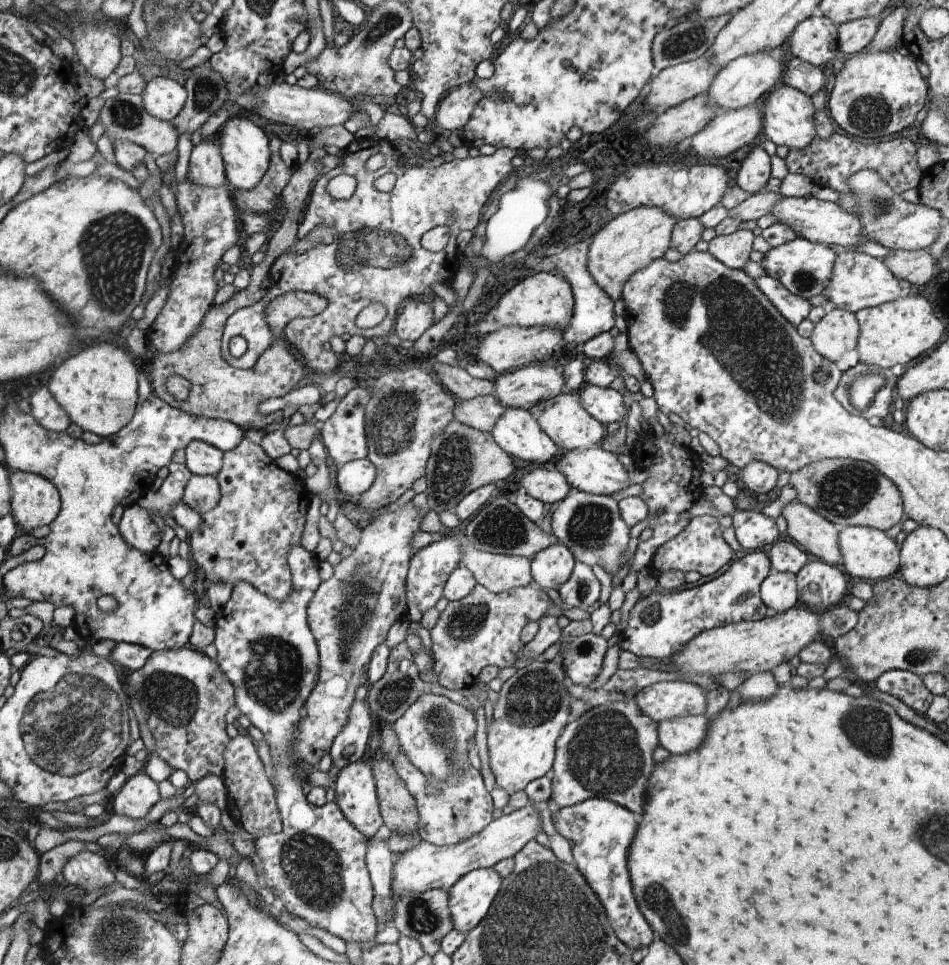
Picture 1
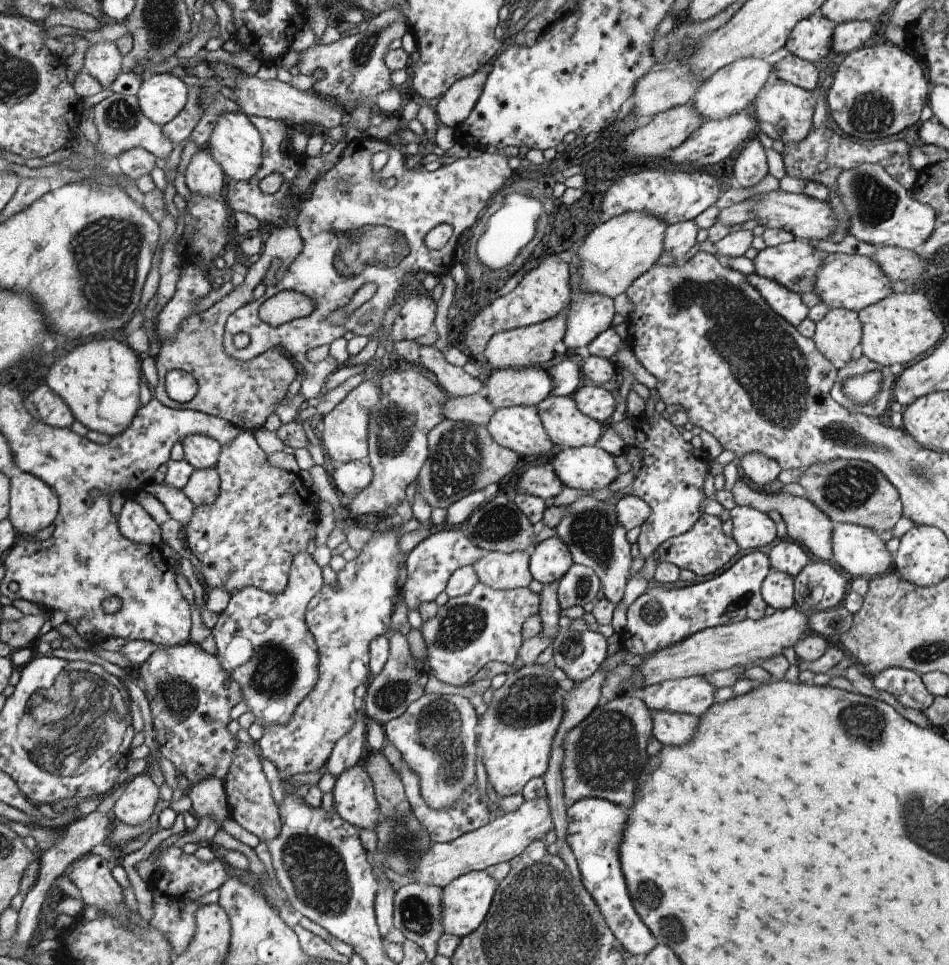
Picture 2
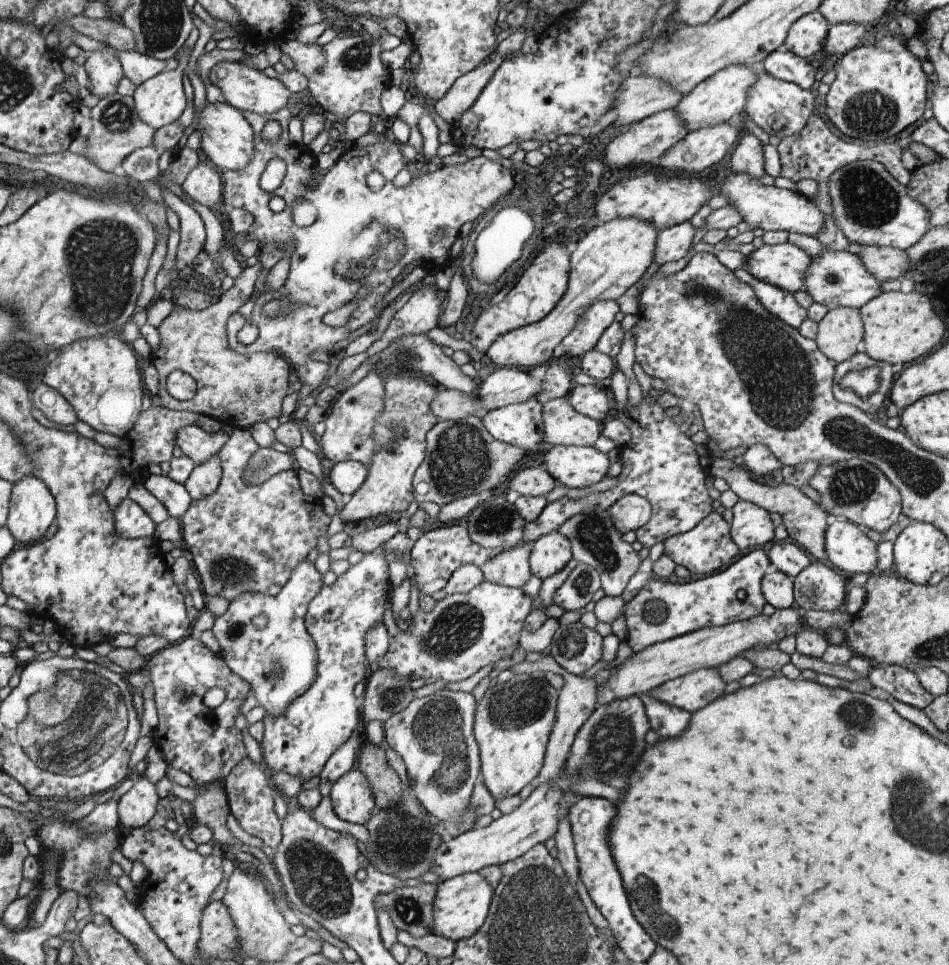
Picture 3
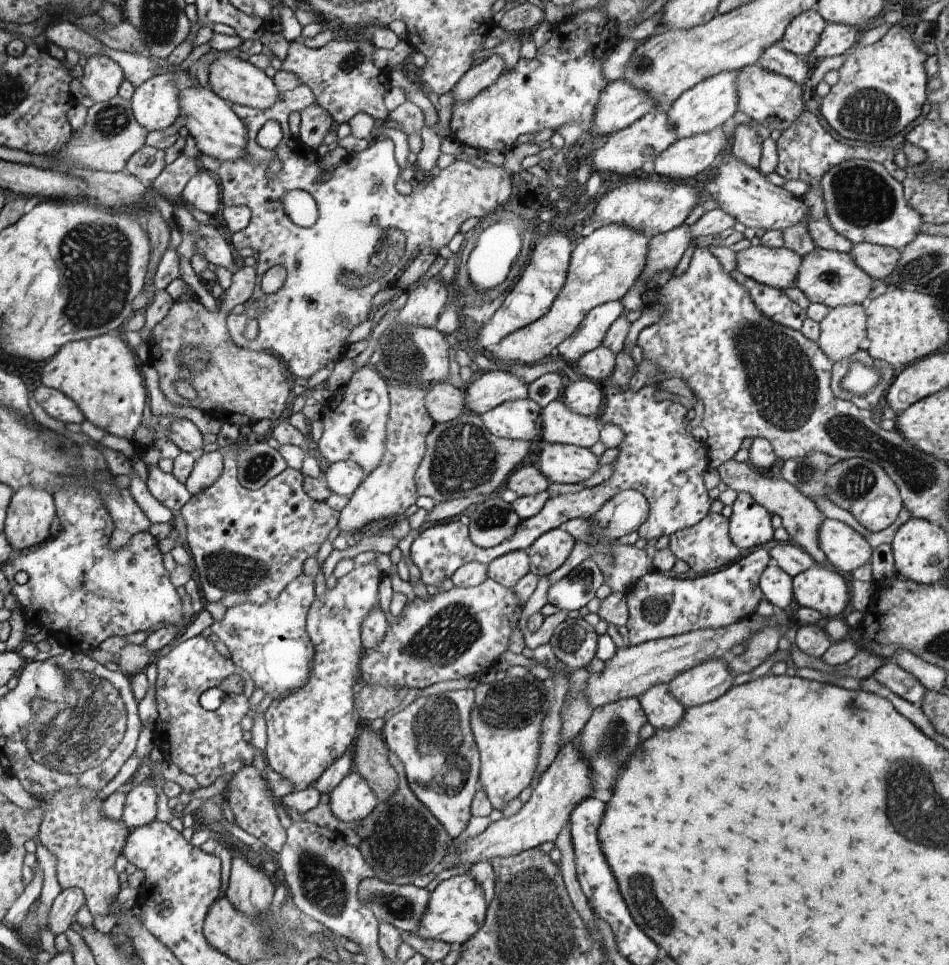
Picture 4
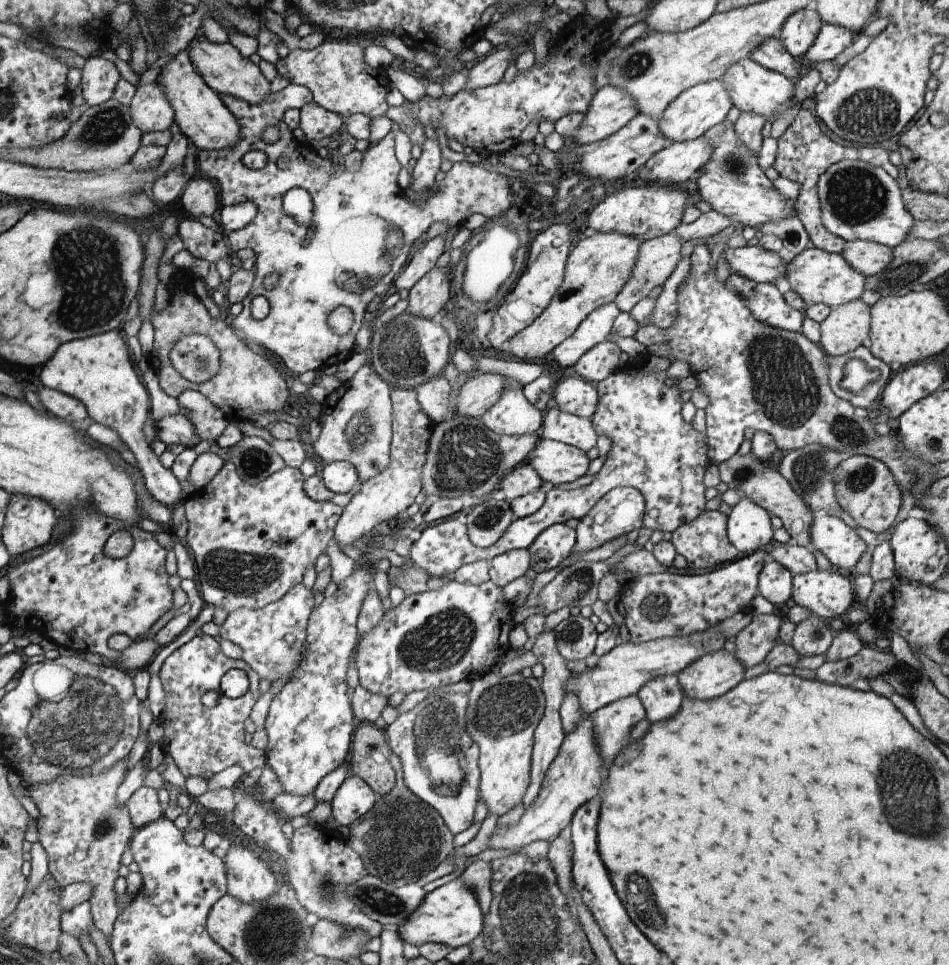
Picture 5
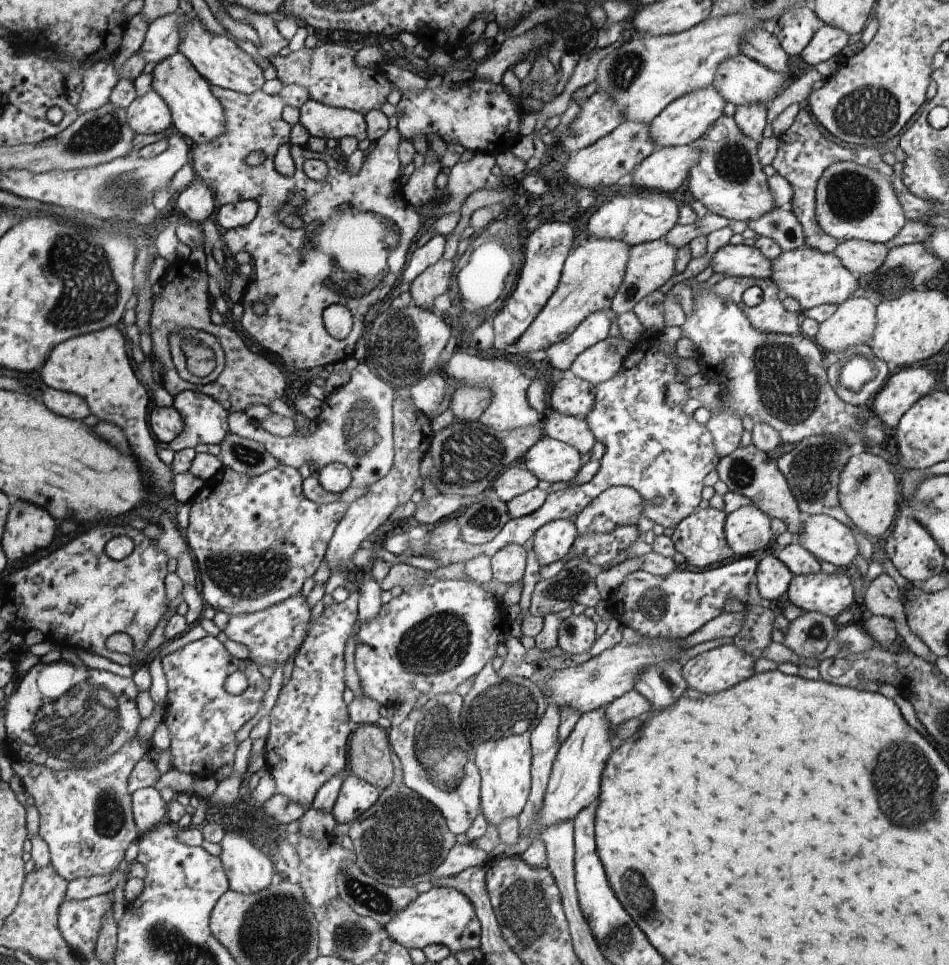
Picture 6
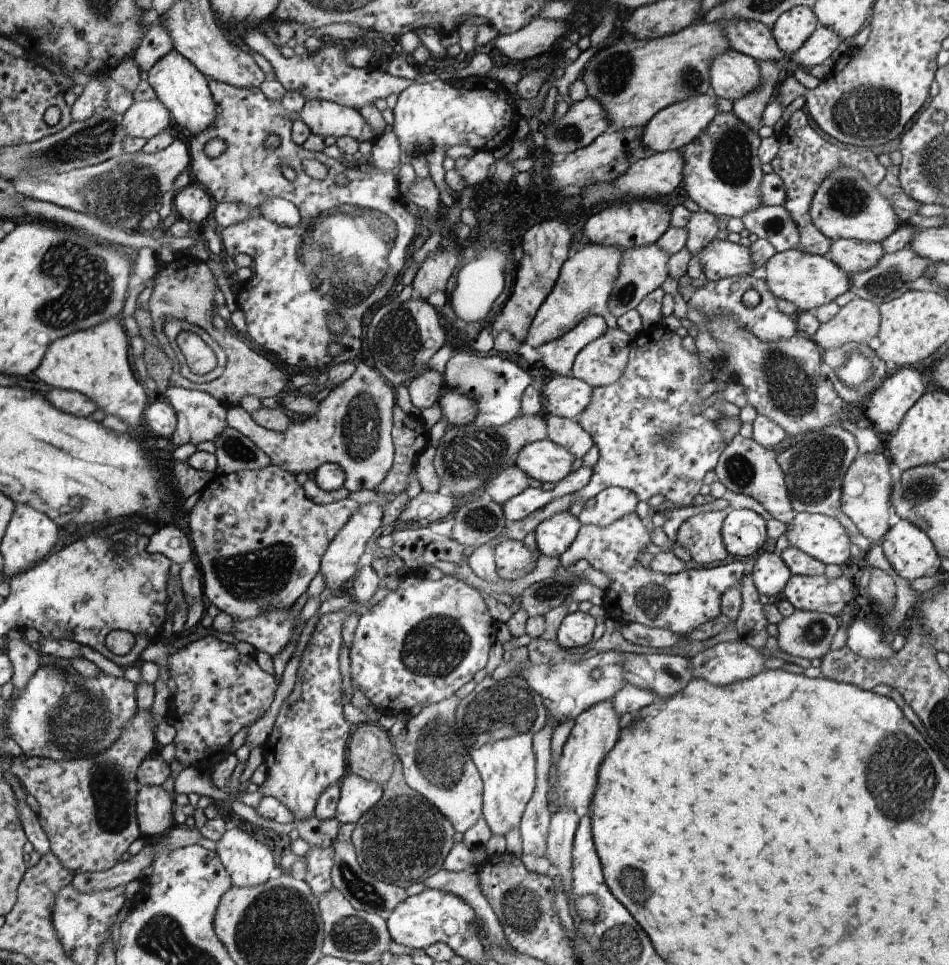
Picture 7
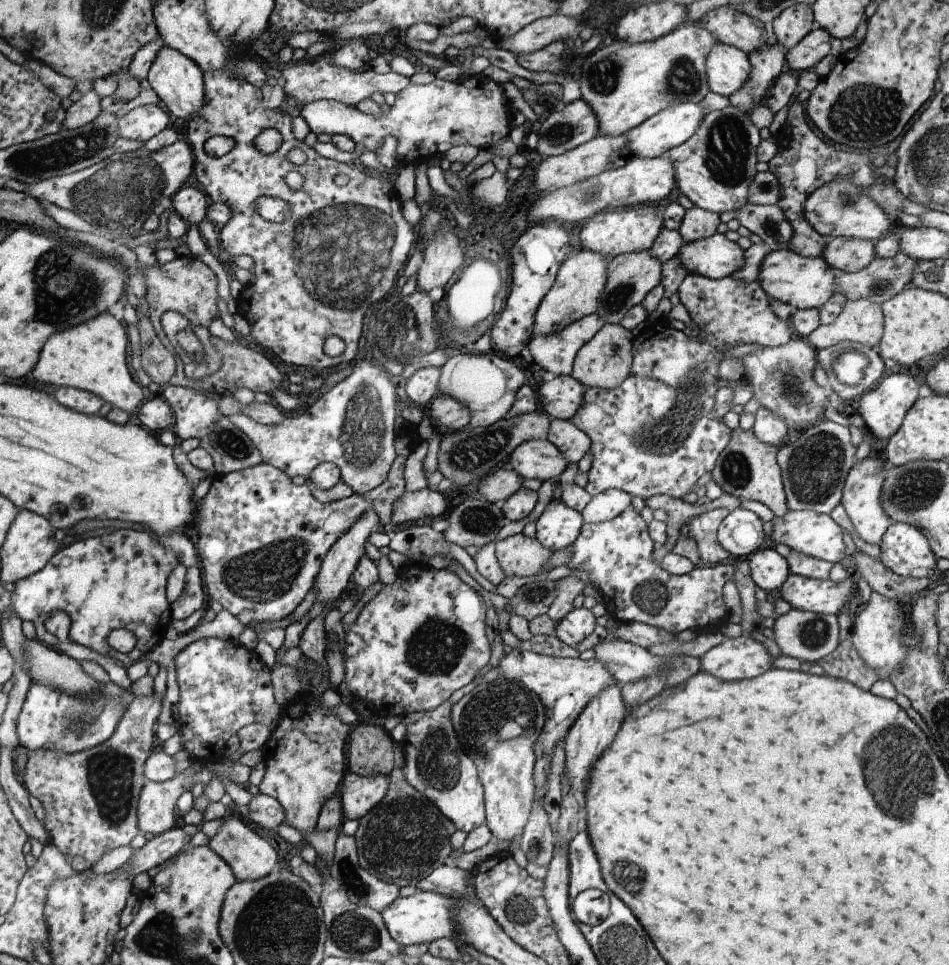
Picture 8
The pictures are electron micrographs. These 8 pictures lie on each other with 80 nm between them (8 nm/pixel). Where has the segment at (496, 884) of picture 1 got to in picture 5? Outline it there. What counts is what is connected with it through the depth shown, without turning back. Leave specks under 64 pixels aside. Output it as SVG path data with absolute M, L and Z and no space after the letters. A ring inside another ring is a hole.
M458 878L426 893L413 913L401 922L399 928L395 928L404 943L417 947L426 943L442 943L454 949L464 944L470 946L483 932L483 919L484 914L476 894Z

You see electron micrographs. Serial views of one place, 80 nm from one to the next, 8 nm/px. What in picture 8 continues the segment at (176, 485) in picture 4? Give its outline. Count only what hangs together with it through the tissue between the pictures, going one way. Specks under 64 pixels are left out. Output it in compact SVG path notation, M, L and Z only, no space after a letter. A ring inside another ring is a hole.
M104 312L102 316L92 318L84 324L52 334L52 338L48 338L43 347L39 364L31 374L34 379L44 384L72 386L84 392L92 392L127 414L138 412L144 400L144 392L130 374L126 350L128 338L124 326L112 314Z

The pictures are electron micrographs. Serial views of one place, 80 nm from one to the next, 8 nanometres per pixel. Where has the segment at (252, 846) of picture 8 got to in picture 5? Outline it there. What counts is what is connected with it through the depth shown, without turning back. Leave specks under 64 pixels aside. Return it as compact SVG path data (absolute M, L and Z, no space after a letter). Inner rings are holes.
M240 837L230 840L223 861L227 869L227 893L242 902L266 901L276 890L274 874L265 860L241 843Z

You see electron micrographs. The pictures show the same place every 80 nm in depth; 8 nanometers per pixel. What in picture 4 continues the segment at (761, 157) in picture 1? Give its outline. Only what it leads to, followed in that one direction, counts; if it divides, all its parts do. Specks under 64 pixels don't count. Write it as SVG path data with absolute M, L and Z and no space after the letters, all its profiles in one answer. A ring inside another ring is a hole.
M739 124L732 133L732 152L750 166L758 169L764 140L754 127Z

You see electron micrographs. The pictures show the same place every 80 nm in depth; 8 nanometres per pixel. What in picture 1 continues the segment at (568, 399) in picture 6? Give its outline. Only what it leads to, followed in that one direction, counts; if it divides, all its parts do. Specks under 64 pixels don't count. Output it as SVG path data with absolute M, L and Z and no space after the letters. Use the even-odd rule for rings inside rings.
M585 383L579 393L588 413L599 422L604 422L604 425L619 425L626 412L628 414L624 398L617 390Z

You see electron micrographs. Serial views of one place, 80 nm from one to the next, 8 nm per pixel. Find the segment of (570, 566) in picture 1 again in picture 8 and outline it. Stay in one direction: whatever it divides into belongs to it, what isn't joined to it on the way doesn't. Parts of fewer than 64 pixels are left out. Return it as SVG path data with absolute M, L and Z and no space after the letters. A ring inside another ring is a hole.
M550 500L544 513L536 521L536 540L556 552L572 545L582 533L583 514L566 506L562 500Z

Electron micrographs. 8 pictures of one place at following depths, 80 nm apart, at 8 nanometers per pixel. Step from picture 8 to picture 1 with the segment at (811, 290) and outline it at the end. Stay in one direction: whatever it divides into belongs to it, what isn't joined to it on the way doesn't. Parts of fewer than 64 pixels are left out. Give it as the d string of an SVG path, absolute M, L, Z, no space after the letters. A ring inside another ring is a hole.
M846 251L837 256L834 270L832 270L832 278L823 294L830 298L835 307L856 313L858 310L894 302L902 297L905 292L900 287L900 281L892 274L892 270L884 264L882 259L872 257L864 252Z

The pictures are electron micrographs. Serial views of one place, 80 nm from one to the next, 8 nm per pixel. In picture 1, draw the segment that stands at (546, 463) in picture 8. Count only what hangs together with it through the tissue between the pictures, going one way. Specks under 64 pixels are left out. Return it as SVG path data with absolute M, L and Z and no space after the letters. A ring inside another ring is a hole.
M602 447L566 452L556 469L566 476L571 488L594 495L611 496L629 488L629 473L616 454Z

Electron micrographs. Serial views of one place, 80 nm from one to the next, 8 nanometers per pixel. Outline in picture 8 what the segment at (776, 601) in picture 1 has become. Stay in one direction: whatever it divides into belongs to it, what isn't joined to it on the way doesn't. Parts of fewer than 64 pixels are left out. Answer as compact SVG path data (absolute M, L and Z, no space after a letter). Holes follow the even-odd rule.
M774 548L758 550L749 557L752 580L768 595L780 589L791 575L788 562Z

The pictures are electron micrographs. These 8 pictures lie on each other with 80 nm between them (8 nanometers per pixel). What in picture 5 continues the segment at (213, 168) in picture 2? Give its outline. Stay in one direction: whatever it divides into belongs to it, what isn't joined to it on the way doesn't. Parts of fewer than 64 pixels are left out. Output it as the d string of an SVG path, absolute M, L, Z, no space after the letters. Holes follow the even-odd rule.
M195 174L186 184L180 195L180 204L191 218L200 216L212 216L212 212L218 208L218 196L212 186L211 180L204 180L204 176Z

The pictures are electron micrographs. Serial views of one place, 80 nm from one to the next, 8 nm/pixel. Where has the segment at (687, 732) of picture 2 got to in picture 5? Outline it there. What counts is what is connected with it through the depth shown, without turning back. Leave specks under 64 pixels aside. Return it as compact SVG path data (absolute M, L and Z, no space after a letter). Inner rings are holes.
M676 673L653 678L637 694L646 707L651 723L674 717L680 708L683 695Z

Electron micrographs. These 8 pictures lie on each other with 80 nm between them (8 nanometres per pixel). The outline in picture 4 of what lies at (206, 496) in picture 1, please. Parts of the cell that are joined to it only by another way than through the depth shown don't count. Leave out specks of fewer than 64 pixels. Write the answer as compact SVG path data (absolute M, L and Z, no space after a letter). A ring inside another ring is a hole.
M220 450L199 455L185 482L191 495L201 493L215 483L223 471L223 452Z

